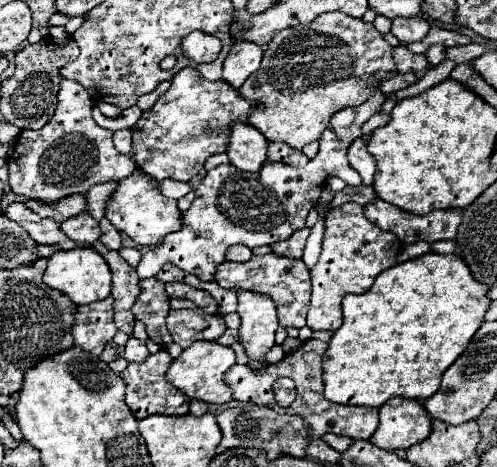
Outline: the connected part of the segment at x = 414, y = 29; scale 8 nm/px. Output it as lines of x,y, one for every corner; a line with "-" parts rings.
425,16
423,18
395,18
391,34
397,36
401,44
407,44
407,42
423,40
427,30
429,30
429,20

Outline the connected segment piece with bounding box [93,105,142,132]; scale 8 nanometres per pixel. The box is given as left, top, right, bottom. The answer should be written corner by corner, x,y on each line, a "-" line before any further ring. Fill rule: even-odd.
135,105
123,110
118,118
107,118
99,112
99,108
93,108
93,118
99,126
107,128
107,130
131,129
142,116
142,111

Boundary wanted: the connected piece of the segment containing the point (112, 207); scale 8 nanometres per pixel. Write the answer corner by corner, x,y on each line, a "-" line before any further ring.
135,170
131,176
127,176
117,184
115,192
109,198
105,218
111,220
111,224
119,232
125,232
135,244
145,244
145,246
161,244
169,232
179,230
183,224
177,202
163,196
159,192
159,186
141,170

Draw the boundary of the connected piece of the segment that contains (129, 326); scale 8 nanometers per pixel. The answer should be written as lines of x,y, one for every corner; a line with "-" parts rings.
127,310
127,312
115,312
115,324
117,324
117,328
119,330
123,330
125,334
133,334
133,322
135,322
135,318
133,318
133,314
131,314
131,310

